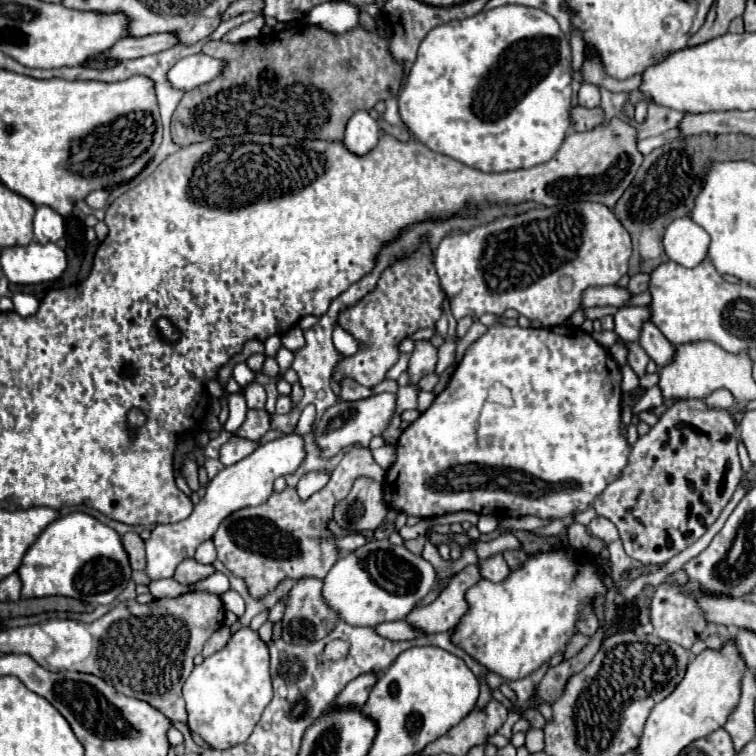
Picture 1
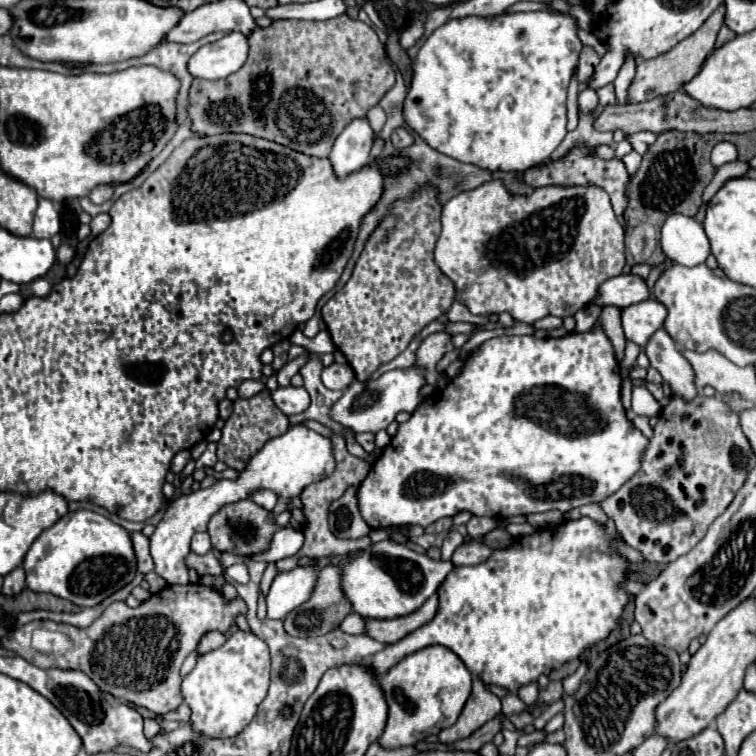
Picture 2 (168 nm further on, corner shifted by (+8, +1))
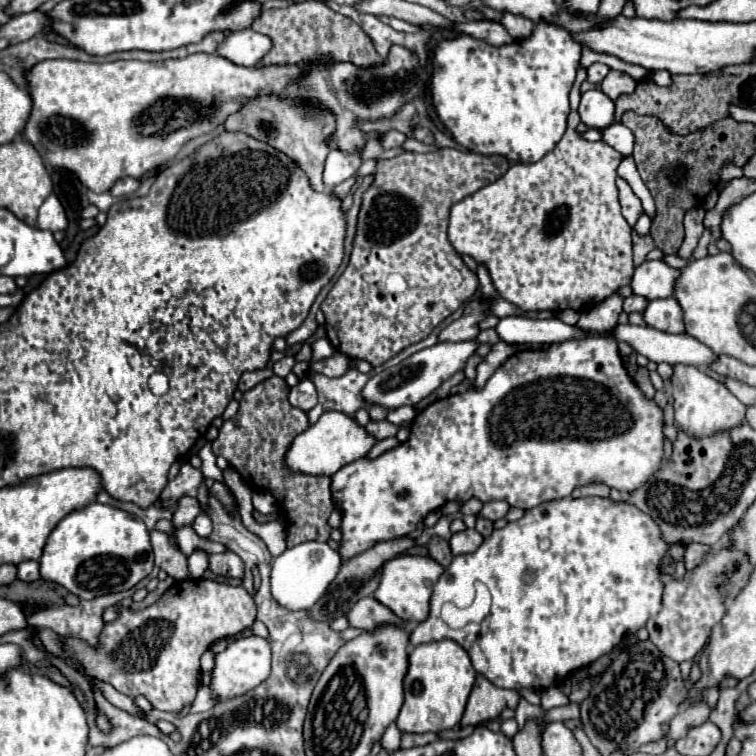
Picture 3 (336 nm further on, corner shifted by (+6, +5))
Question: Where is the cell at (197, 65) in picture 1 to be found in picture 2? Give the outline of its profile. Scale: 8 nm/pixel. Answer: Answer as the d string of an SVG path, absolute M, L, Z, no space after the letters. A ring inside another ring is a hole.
M228 32L222 40L202 46L188 62L194 78L220 80L244 66L248 58L248 38L242 32Z

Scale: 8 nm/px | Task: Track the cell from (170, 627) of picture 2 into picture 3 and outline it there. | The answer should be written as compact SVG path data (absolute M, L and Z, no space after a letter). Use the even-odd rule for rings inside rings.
M188 578L168 588L158 602L144 610L120 606L118 618L104 624L94 646L70 636L64 638L64 650L90 678L108 682L130 698L142 694L154 708L178 714L194 702L200 656L214 640L252 628L254 620L256 604L244 586Z

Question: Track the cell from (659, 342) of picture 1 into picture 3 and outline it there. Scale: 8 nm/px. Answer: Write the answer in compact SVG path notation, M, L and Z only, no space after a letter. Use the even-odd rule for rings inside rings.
M672 366L672 394L674 394L674 410L676 424L696 436L708 436L718 430L728 430L740 422L744 422L746 406L730 394L730 390L708 376L698 366Z

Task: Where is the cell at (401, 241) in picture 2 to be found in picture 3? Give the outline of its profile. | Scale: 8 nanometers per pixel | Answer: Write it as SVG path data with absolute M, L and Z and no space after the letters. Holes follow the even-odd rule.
M440 148L430 154L402 152L390 160L378 160L376 180L362 200L350 264L320 306L326 316L326 338L338 352L382 366L406 346L424 340L444 318L476 294L476 274L464 266L448 242L448 212L452 204L496 182L508 166L508 160L502 156L482 156L454 148Z

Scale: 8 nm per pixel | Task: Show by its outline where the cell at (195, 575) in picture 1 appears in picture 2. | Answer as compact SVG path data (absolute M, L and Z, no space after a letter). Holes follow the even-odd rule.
M190 552L188 558L186 558L186 566L194 568L200 576L204 576L204 574L220 576L224 572L220 560L212 552L206 552L206 554L194 554L194 552Z

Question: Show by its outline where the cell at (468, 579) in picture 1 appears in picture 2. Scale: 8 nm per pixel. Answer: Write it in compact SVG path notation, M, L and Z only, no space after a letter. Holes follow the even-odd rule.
M434 594L432 598L426 600L426 604L420 610L416 610L408 616L400 616L400 618L392 618L392 620L364 618L366 636L370 636L382 644L394 644L394 642L402 640L406 634L410 634L412 630L420 628L424 622L432 620L436 614L436 606L438 606L438 596Z

